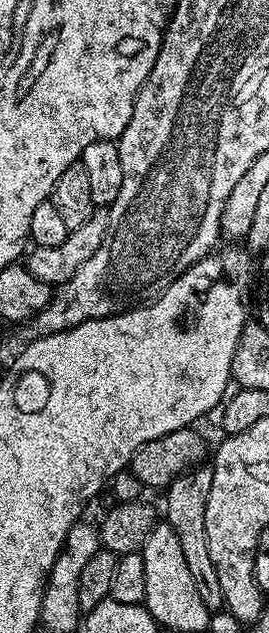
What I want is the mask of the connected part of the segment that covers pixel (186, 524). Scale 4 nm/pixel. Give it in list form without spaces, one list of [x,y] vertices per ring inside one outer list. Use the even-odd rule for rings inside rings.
[[[202,463],[196,469],[189,469],[186,473],[180,473],[168,489],[164,490],[165,517],[164,520],[175,531],[179,539],[183,556],[187,558],[187,567],[191,570],[191,576],[195,587],[199,590],[199,596],[203,603],[211,611],[217,611],[224,606],[223,587],[219,587],[219,574],[215,572],[215,563],[211,563],[211,551],[207,551],[207,495],[211,495],[212,464]]]

